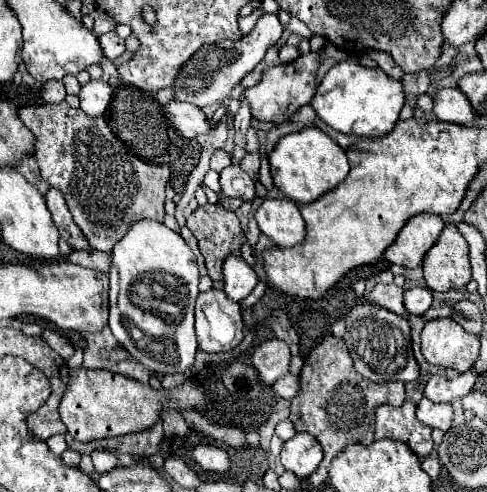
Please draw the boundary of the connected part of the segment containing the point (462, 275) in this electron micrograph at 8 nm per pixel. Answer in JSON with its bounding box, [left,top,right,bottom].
[423,223,471,291]

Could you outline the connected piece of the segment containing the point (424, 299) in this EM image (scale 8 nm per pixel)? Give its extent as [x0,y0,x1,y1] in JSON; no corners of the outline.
[405,287,433,317]

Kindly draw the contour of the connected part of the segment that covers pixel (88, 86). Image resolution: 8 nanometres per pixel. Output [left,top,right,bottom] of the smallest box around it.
[79,79,111,117]

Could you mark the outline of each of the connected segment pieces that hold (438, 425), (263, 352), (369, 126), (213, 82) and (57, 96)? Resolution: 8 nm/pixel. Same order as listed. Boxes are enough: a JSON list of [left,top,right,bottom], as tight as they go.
[[417,397,453,431],[253,339,289,385],[311,59,405,137],[175,13,283,107],[43,79,67,103]]

